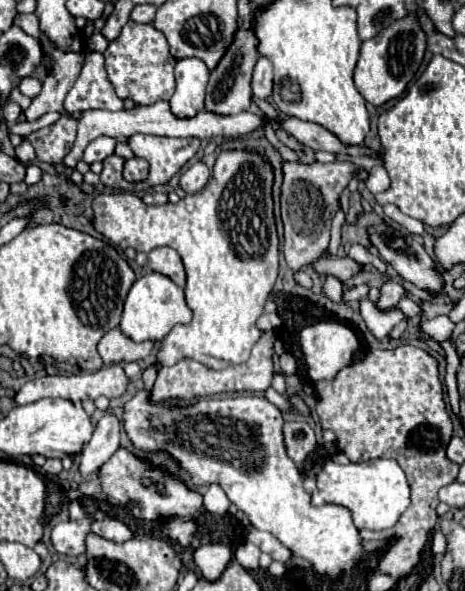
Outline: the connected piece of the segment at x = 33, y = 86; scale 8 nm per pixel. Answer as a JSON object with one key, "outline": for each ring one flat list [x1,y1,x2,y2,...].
{"outline":[[26,77,26,79,22,79,22,83,20,83,20,93,26,95,26,97,36,97,36,95,40,93,40,89,42,89,42,85,40,85,40,81,34,79,34,77]]}

